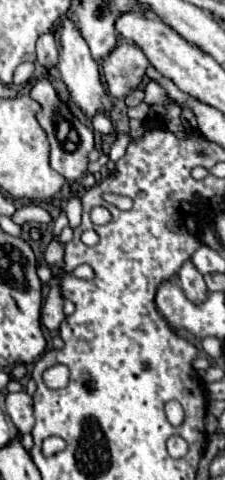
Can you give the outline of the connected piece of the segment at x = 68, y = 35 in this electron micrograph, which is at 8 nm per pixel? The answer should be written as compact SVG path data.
M63 16L61 24L55 26L53 30L53 36L55 36L55 44L57 44L57 50L59 50L59 62L57 62L57 70L61 74L61 78L65 80L75 104L91 118L93 114L97 112L103 112L103 110L111 110L111 100L109 96L105 94L101 82L99 82L99 68L95 64L95 60L91 58L91 52L89 52L89 46L87 42L83 40L81 32L77 30L77 26L73 24L73 20L69 16Z

